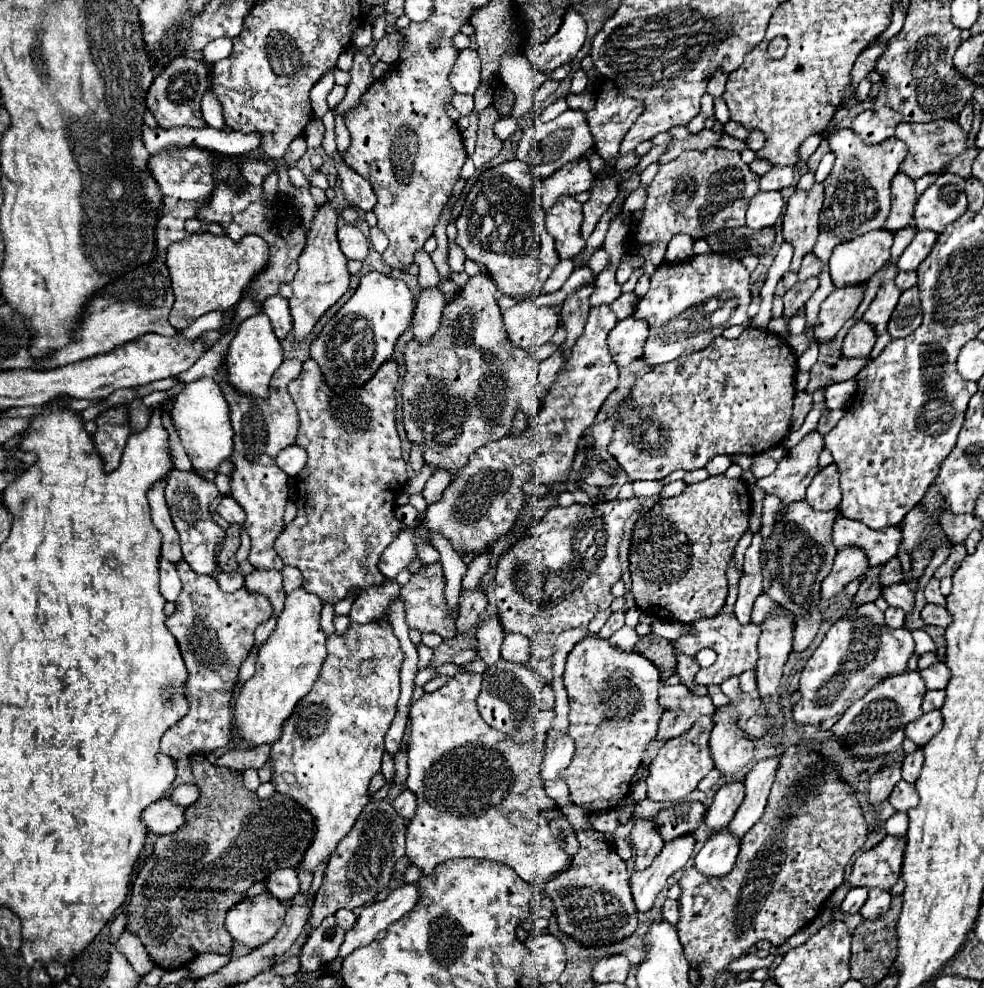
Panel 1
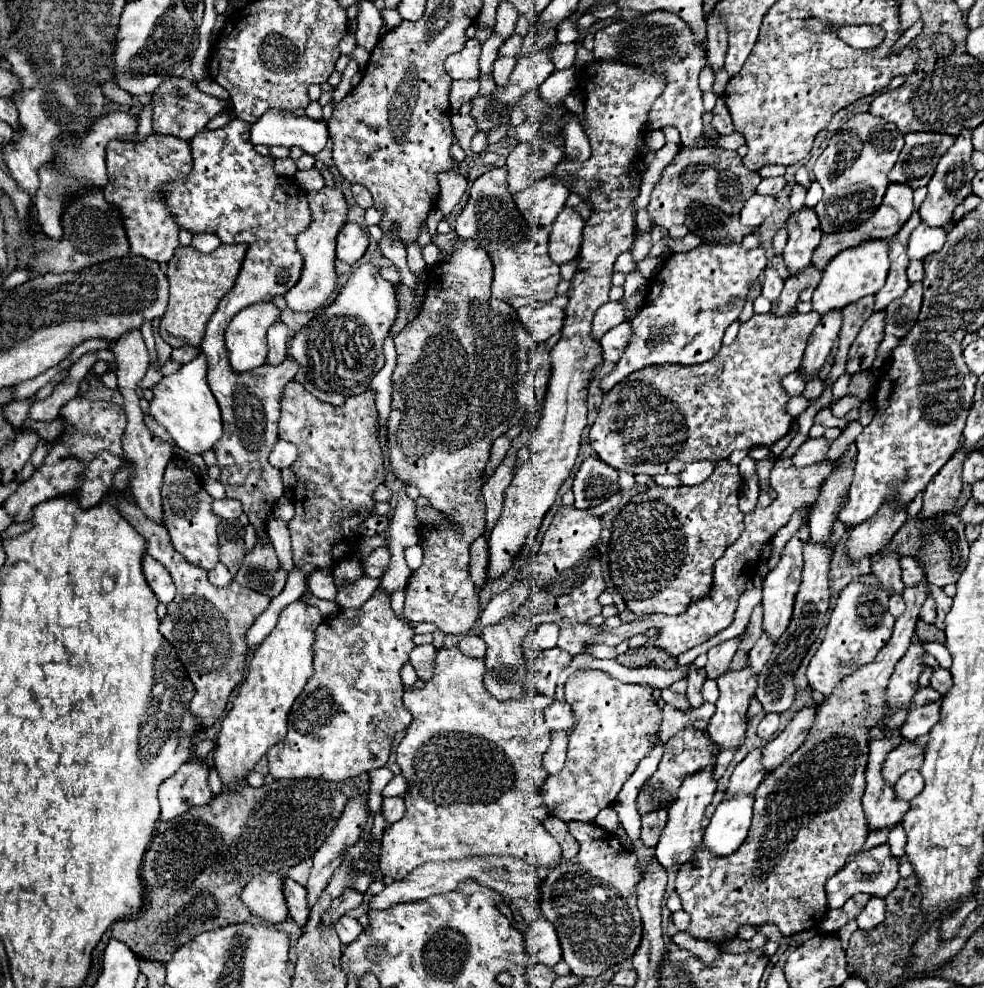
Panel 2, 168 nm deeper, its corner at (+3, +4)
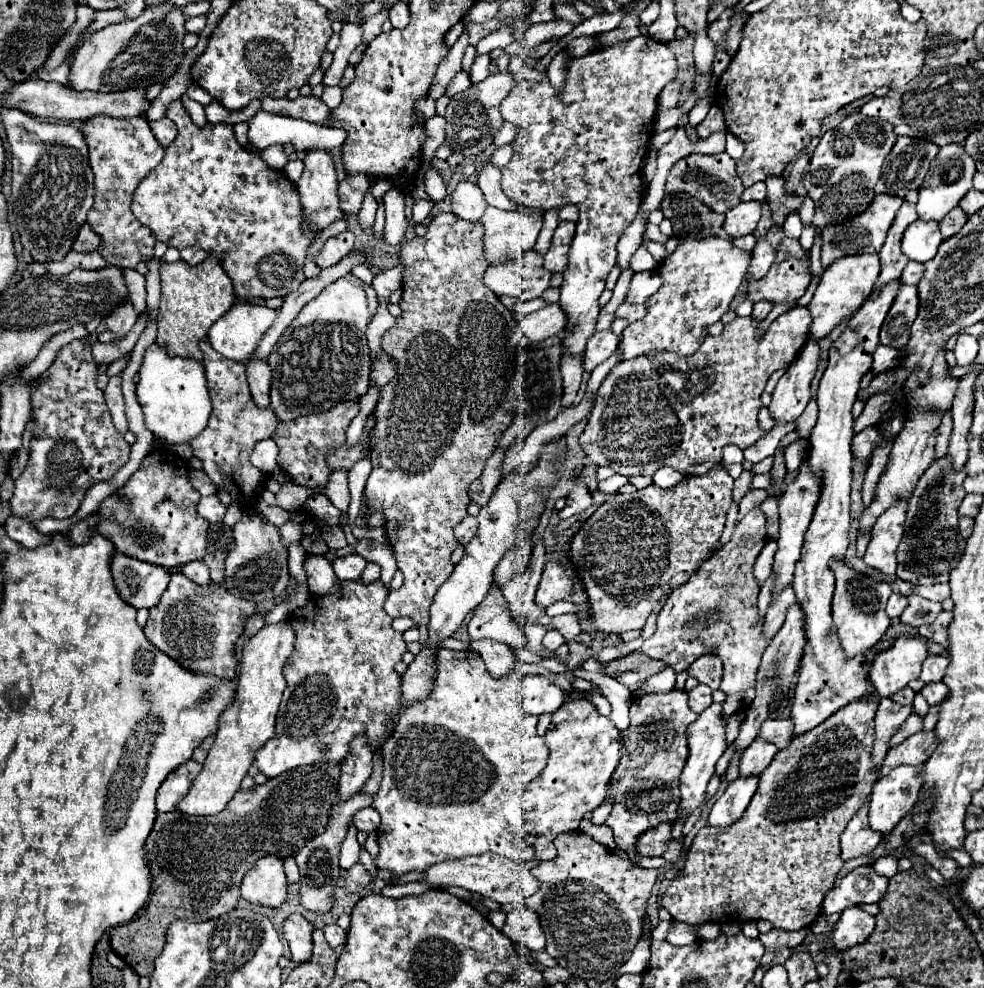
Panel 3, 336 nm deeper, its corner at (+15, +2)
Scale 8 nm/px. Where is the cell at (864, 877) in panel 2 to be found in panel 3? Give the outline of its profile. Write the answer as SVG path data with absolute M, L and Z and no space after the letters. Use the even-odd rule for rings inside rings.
M870 864L858 866L846 876L840 878L838 884L834 884L826 894L822 902L824 914L842 912L844 908L856 906L856 904L876 904L888 888L888 878L880 876Z

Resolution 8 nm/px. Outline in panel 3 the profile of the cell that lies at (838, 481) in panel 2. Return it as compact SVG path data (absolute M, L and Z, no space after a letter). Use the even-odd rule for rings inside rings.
M892 282L884 286L884 290L880 290L880 294L876 294L874 300L864 302L864 306L860 306L860 310L850 318L846 330L830 348L828 368L818 384L818 394L816 394L818 420L810 436L808 466L812 474L820 478L822 486L820 486L820 496L812 522L804 534L802 554L800 560L796 562L796 572L794 572L794 592L796 598L800 600L800 606L804 606L806 612L806 638L808 638L800 662L800 676L794 694L794 704L790 708L794 736L812 730L820 722L824 722L824 718L828 718L834 710L840 710L840 706L868 694L866 656L860 654L860 658L844 658L840 644L836 642L836 638L832 638L830 602L834 592L834 574L830 562L844 558L844 552L848 548L850 482L852 482L850 440L854 436L852 432L854 420L850 410L858 394L858 384L872 366L872 354L878 346L878 332L886 318L888 306L892 304L892 298L896 296L898 286L900 282Z

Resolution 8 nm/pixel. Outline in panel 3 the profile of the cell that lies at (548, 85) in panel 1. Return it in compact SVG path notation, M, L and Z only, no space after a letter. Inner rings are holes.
M504 122L504 124L502 124L502 128L498 130L496 138L494 138L494 144L496 144L496 146L504 146L504 144L512 142L514 134L516 134L516 128L512 126L512 122Z

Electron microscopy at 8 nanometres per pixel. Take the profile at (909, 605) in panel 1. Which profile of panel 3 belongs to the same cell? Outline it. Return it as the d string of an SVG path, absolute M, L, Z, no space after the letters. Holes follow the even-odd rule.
M900 502L900 506L892 506L892 510L886 510L880 514L876 524L870 532L870 544L864 554L864 562L878 572L886 574L888 578L896 576L896 548L900 544L902 532L904 532L904 518L906 518L906 504Z

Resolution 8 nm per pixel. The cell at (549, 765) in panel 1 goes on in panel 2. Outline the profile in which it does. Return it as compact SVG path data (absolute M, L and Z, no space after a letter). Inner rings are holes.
M554 700L554 702L544 710L544 716L546 716L548 728L552 728L552 730L564 730L564 732L568 732L568 730L574 726L572 708L570 708L570 704L564 702L564 700Z

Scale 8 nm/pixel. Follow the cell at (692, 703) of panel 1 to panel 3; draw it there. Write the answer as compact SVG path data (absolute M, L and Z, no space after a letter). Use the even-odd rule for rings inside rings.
M720 704L708 706L690 726L688 726L688 748L690 748L690 758L688 758L688 768L684 768L684 778L680 778L680 804L676 810L676 818L684 820L688 818L704 800L706 800L706 786L708 780L714 774L716 760L724 754L726 750L726 734L724 734L724 722L720 722Z

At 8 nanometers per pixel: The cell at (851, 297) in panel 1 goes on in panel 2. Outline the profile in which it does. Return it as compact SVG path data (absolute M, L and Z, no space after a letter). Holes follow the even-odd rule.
M832 310L832 312L824 314L820 324L814 328L812 336L808 338L804 360L802 360L800 370L798 370L804 382L818 378L818 374L820 374L824 362L826 362L826 356L832 350L834 340L838 338L840 324L842 324L842 312Z

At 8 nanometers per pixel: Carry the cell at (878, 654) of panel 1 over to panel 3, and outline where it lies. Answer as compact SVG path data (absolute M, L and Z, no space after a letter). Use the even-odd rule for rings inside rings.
M832 562L832 570L836 574L836 590L832 600L832 620L836 626L838 642L846 656L858 656L868 652L888 630L890 618L884 612L884 602L888 602L888 596L892 594L892 588L886 580L874 580L868 578L842 562Z

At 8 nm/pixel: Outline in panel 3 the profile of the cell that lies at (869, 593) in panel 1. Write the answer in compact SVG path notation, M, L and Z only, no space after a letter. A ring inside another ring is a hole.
M948 458L936 460L920 478L906 512L904 536L898 546L898 572L896 576L914 584L940 584L948 582L960 554L964 554L964 538L958 532L958 506L966 496L962 482L964 474L948 470Z

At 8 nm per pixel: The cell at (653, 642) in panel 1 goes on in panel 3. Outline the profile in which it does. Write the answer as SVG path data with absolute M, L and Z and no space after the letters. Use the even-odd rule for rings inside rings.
M632 652L624 658L618 658L618 660L612 660L608 666L606 666L606 674L608 676L622 676L626 672L634 672L638 674L640 678L650 678L652 674L664 670L664 662L660 660L652 660L648 658L646 654L642 652Z

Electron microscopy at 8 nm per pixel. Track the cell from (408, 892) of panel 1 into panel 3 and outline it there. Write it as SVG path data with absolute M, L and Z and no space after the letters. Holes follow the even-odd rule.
M480 854L480 856L464 856L458 860L446 860L432 864L424 870L424 880L432 888L450 888L460 886L470 892L476 892L480 896L486 896L500 906L504 904L524 904L528 896L532 896L538 890L536 878L530 874L530 866L524 862L514 862L498 854Z

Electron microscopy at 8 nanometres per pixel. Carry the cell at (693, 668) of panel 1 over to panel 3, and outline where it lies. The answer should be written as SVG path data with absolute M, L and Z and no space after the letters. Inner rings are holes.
M696 684L692 690L688 690L688 700L690 700L690 708L696 714L700 714L712 704L712 690L706 684Z

